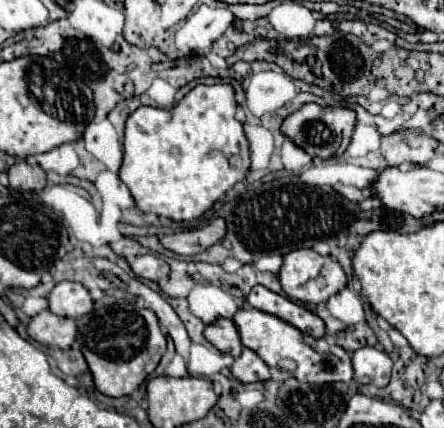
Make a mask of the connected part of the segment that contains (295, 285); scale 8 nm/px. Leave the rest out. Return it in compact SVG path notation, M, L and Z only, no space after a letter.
M293 249L283 257L283 265L279 271L279 283L283 287L283 291L297 301L305 301L305 303L323 303L327 301L331 295L335 295L337 291L341 291L347 283L345 271L339 265L337 259L333 259L331 255L323 257L313 249Z

